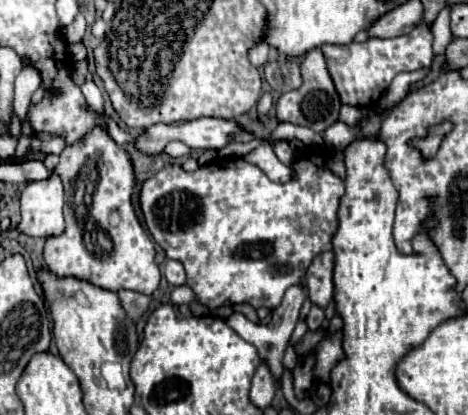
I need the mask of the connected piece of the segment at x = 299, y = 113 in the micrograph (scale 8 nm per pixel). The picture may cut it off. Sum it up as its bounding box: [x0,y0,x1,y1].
[276,49,340,133]

